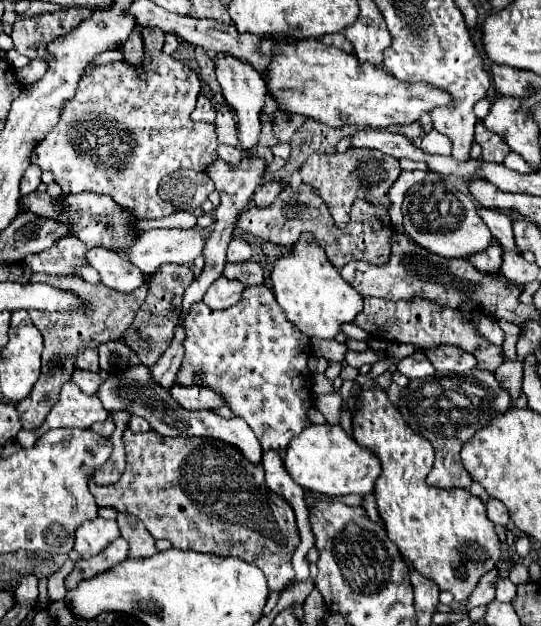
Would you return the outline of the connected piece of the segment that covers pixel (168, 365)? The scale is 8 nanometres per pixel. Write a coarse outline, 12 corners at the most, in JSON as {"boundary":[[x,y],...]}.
{"boundary":[[178,325],[164,359],[150,367],[154,383],[172,387],[184,357]]}

